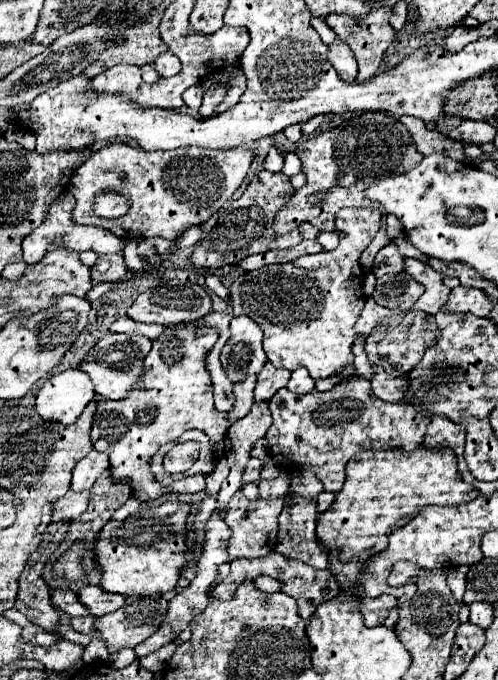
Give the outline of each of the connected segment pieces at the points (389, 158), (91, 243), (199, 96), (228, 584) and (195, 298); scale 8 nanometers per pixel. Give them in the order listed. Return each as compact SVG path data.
M363 112L353 122L357 122L359 132L351 134L347 128L355 126L345 122L343 126L329 130L325 134L317 134L315 138L301 140L297 146L297 156L303 160L303 174L307 178L305 186L297 190L289 202L277 212L273 223L273 230L281 237L297 228L301 222L311 222L319 230L337 232L335 228L335 214L341 208L355 206L355 208L379 208L382 213L381 230L374 236L371 244L364 250L360 258L361 266L369 271L377 256L377 252L391 242L386 232L387 212L379 202L371 202L365 198L363 190L383 174L405 174L417 166L417 148L409 134L409 130L393 116L383 112Z
M65 192L63 196L59 196L59 198L51 204L47 220L23 240L23 260L25 260L27 264L41 262L51 246L63 246L63 248L75 250L75 252L93 250L93 252L97 252L97 254L111 254L111 252L121 252L121 250L123 250L123 240L117 238L115 234L111 234L111 232L107 232L107 230L101 230L101 228L93 228L93 226L77 226L75 222L71 222L69 214L71 214L71 208L73 208L73 206L75 206L75 198L73 198L69 192Z
M201 84L191 86L191 88L183 94L183 100L185 100L185 104L187 104L191 110L197 110L197 108L201 106L201 100L203 100L203 86L201 86Z
M271 552L271 554L265 556L265 558L255 558L255 560L239 558L239 560L233 560L233 562L231 562L231 572L229 572L229 576L215 584L211 596L215 594L215 598L219 598L219 600L233 598L237 586L241 586L245 580L251 580L251 582L253 582L257 576L271 576L271 578L279 580L279 582L281 582L281 592L285 592L285 594L289 594L291 598L297 600L297 604L299 604L299 616L301 616L303 620L309 620L309 618L311 618L311 614L315 612L315 608L319 606L319 602L329 600L329 598L335 598L335 596L339 594L339 584L337 584L337 580L335 580L335 576L329 572L329 568L315 570L315 568L303 564L303 562L289 560L289 558L281 556L279 552Z
M173 278L173 280L163 280L155 288L139 294L137 300L133 302L133 306L129 306L127 316L131 320L143 322L143 324L171 326L171 324L181 324L181 322L193 322L197 318L203 318L209 312L211 312L211 298L203 286L191 284L191 282L181 282L181 280Z

